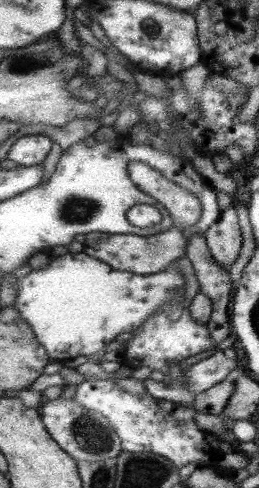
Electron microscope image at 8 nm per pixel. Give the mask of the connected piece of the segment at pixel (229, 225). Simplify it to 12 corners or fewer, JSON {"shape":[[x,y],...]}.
{"shape":[[234,204],[204,232],[214,260],[230,271],[242,233]]}

